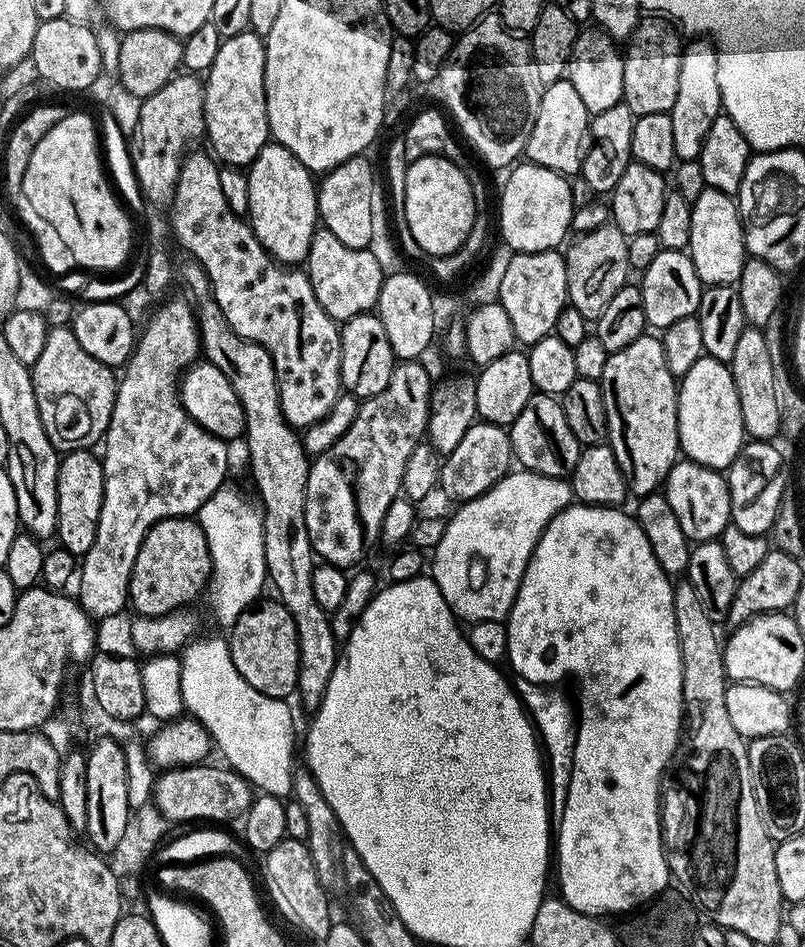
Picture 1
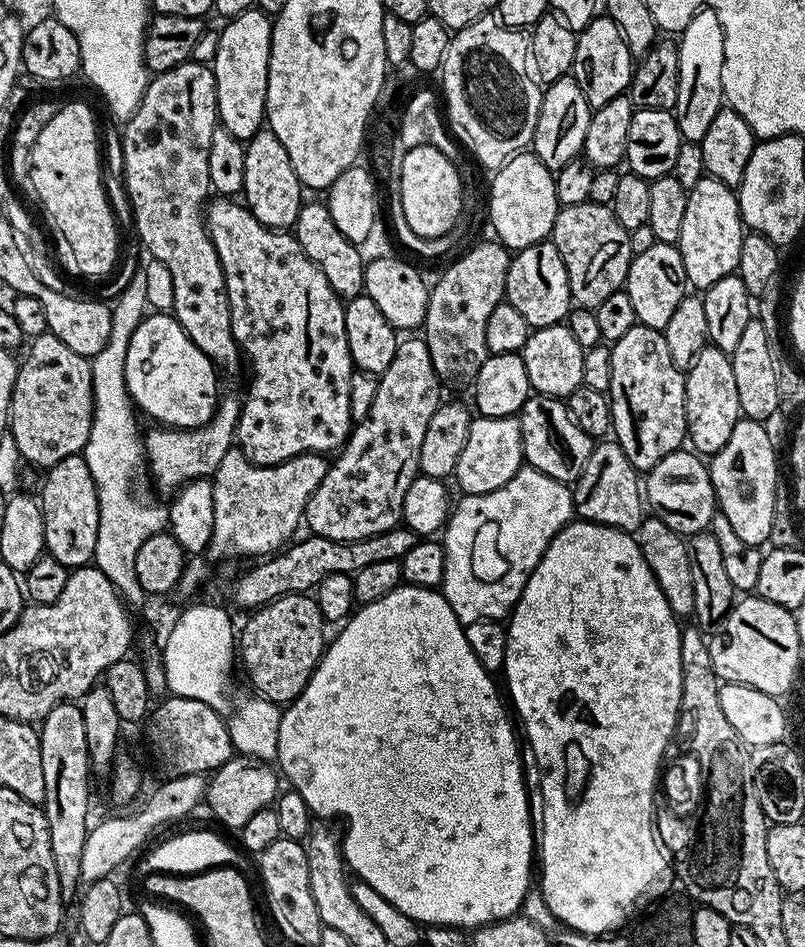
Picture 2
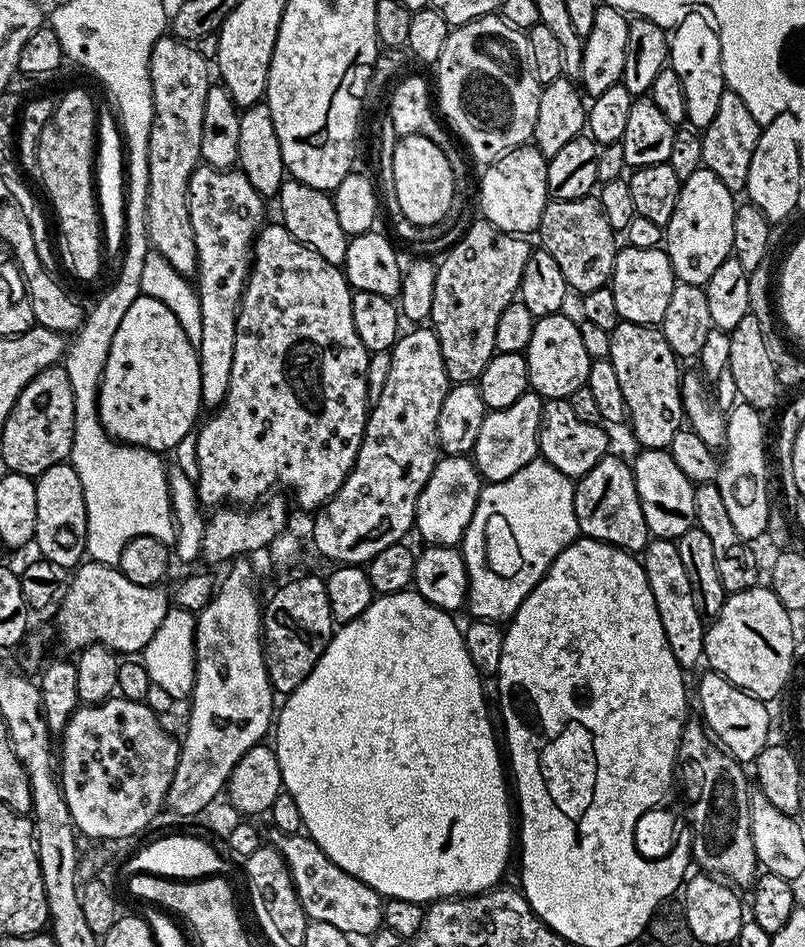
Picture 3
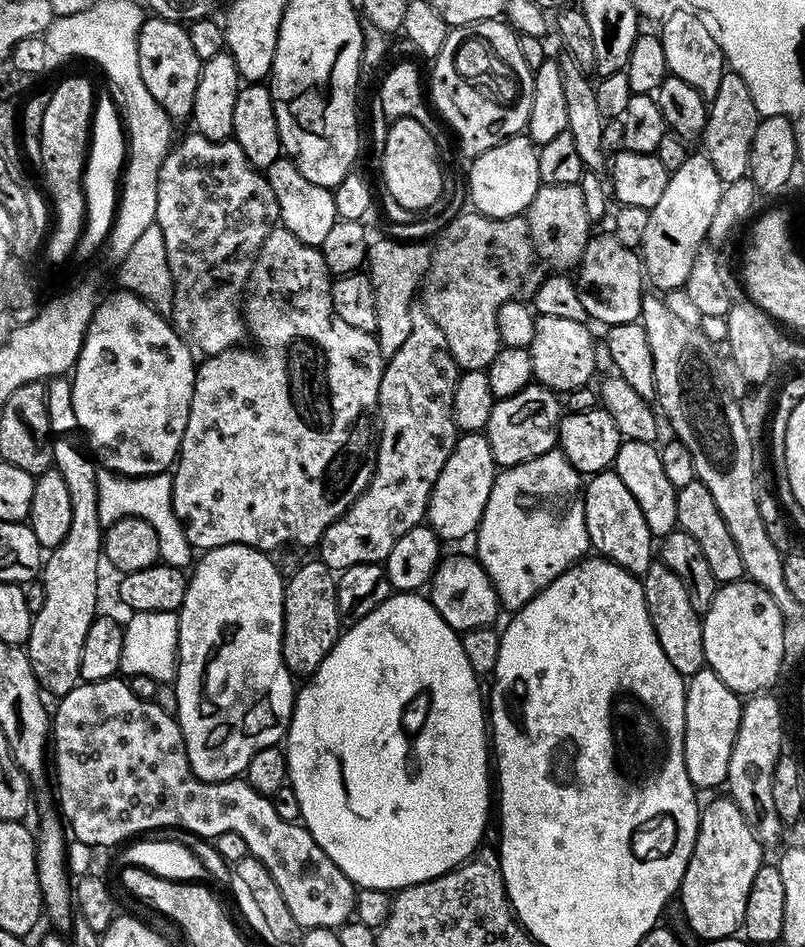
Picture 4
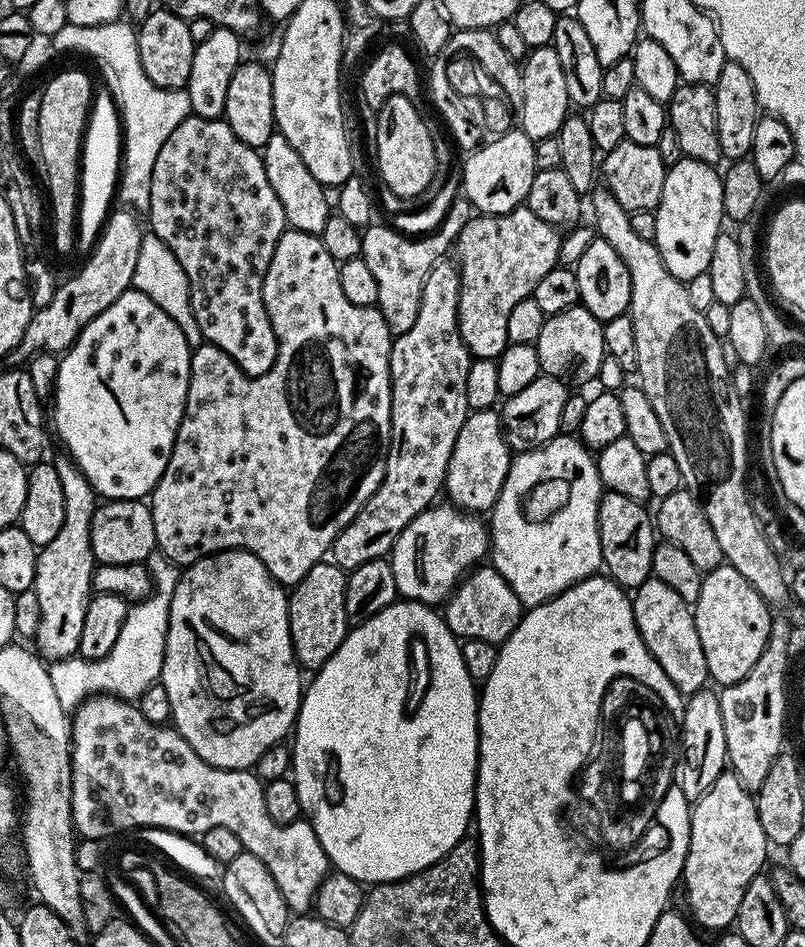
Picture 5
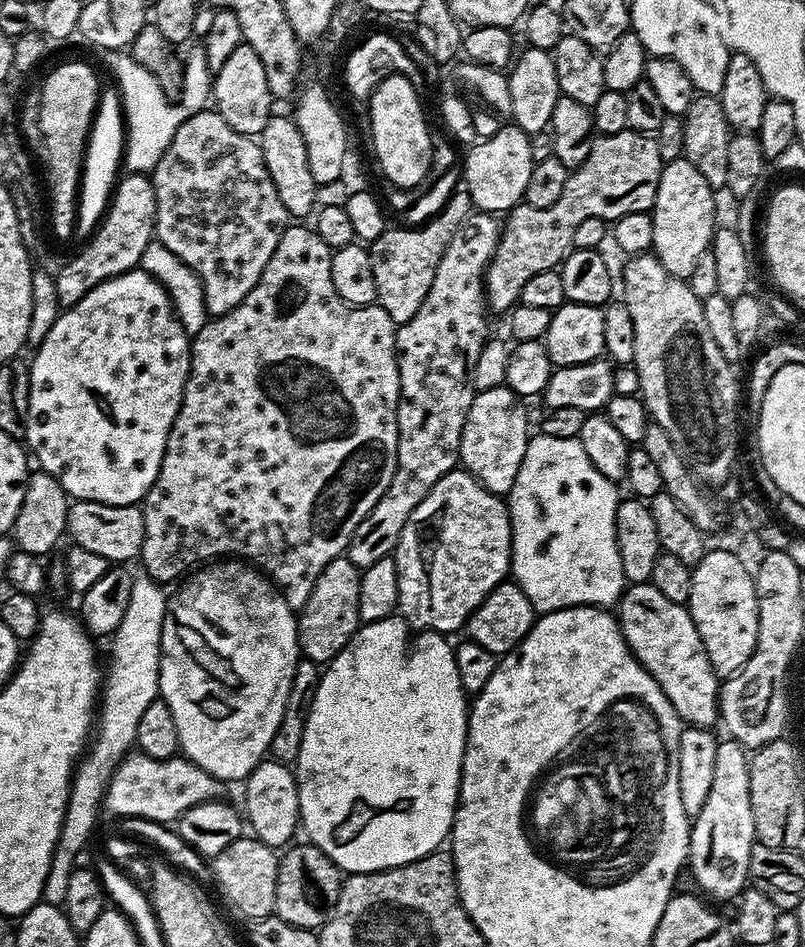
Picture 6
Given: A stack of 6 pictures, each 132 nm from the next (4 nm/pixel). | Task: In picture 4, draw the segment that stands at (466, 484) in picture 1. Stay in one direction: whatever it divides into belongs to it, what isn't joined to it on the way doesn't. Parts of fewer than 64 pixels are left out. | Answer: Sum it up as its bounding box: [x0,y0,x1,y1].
[486,382,562,469]

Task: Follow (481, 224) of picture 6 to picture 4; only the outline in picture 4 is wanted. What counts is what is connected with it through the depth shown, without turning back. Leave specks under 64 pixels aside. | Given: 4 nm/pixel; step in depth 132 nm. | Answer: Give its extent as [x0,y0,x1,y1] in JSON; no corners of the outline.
[318,319,458,574]

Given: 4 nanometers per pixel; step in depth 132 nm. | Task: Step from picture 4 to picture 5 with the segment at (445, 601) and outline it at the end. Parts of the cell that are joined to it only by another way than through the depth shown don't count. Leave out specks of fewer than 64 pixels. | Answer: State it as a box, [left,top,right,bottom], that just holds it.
[442,566,522,646]

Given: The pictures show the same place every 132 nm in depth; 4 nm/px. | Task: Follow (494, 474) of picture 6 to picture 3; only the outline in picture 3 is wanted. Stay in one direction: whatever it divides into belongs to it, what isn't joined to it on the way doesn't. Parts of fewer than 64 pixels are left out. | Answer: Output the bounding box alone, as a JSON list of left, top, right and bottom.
[415,455,481,547]

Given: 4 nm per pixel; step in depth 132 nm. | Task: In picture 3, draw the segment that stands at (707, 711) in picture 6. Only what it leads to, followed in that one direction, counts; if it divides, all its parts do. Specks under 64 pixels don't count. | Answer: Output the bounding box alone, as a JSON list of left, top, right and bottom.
[642,539,706,670]

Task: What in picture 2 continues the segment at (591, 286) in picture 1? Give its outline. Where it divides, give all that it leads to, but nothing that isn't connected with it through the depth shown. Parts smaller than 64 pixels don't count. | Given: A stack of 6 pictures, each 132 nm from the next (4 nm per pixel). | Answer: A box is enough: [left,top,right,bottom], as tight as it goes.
[550,204,634,310]

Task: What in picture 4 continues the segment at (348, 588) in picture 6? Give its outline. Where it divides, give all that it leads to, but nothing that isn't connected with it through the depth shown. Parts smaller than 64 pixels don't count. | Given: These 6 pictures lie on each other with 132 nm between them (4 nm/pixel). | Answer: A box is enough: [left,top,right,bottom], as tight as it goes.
[282,558,342,678]

